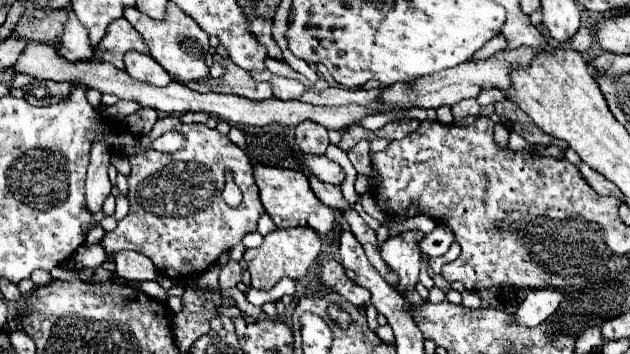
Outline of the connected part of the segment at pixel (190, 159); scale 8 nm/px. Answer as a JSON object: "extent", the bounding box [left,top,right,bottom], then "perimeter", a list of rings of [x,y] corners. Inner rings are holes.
{"extent":[103,115,265,281],"perimeter":[[[165,115],[153,125],[153,131],[143,137],[145,145],[151,145],[155,139],[155,129],[159,131],[157,137],[167,131],[177,131],[185,135],[187,145],[175,153],[147,149],[129,157],[129,213],[117,223],[113,233],[103,237],[103,247],[107,253],[117,253],[123,249],[139,251],[153,261],[161,275],[181,281],[191,273],[205,271],[205,267],[215,263],[223,251],[241,243],[247,233],[257,231],[257,219],[265,213],[265,209],[259,201],[259,191],[247,153],[233,145],[225,135],[203,123],[185,125],[179,117]],[[227,173],[233,175],[233,181],[243,191],[243,201],[239,207],[227,207],[221,197]]]}

